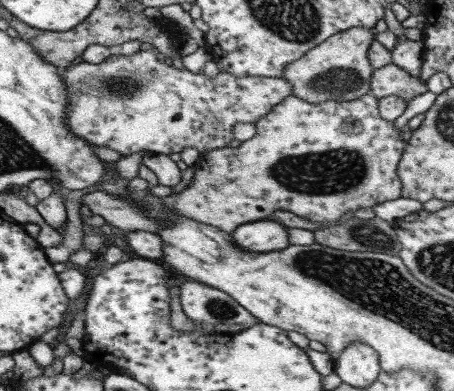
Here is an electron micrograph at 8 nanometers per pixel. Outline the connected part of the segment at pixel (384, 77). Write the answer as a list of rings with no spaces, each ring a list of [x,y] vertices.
[[[392,62],[372,73],[370,94],[378,99],[400,96],[404,102],[409,102],[415,96],[428,91],[428,87],[420,78],[412,76]]]

